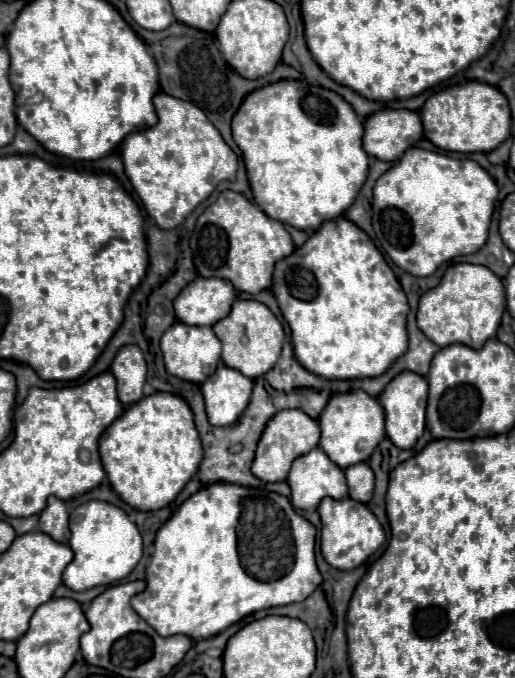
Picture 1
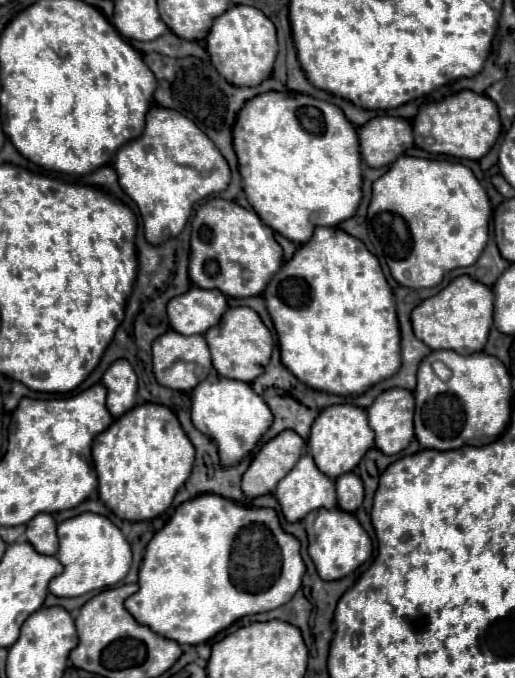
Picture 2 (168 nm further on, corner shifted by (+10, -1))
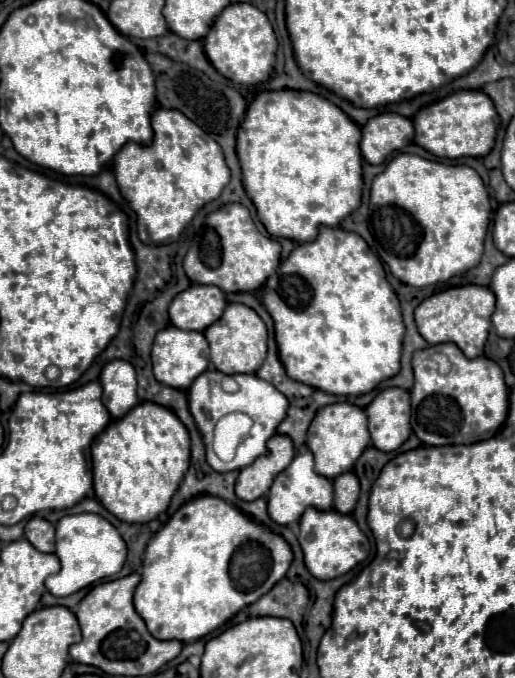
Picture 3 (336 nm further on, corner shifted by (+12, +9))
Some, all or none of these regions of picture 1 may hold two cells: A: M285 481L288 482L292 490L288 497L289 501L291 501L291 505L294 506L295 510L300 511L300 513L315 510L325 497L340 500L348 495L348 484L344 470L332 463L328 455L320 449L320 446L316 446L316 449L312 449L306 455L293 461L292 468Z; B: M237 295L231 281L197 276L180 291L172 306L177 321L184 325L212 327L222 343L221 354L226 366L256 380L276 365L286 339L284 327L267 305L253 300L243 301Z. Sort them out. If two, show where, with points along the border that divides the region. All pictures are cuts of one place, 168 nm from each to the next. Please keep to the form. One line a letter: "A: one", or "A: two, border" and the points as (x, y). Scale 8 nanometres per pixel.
A: one
B: two, border (237, 298), (231, 305), (228, 314), (211, 326)

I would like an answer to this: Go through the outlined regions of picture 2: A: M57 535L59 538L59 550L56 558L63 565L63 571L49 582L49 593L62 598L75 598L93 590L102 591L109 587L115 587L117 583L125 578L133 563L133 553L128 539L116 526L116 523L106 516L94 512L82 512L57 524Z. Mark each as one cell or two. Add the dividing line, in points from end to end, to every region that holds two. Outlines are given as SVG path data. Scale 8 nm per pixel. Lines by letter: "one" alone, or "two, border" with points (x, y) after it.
A: one

